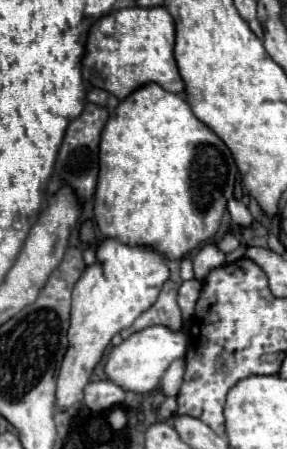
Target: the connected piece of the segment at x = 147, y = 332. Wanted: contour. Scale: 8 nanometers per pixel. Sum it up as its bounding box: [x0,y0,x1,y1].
[105,325,189,393]

